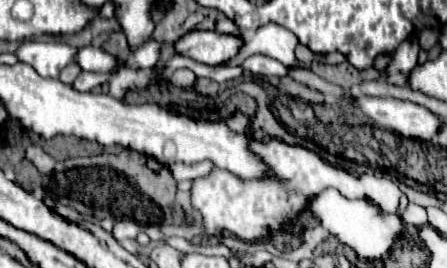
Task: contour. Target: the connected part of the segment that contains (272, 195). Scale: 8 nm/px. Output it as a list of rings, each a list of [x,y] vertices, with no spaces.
[[[274,138],[268,142],[250,140],[250,146],[270,166],[270,174],[266,180],[244,182],[218,168],[214,168],[210,176],[194,180],[192,206],[202,214],[204,228],[208,234],[228,230],[236,234],[240,240],[254,242],[268,232],[280,230],[286,222],[294,222],[298,212],[306,208],[308,200],[328,186],[335,186],[336,190],[346,198],[368,196],[388,212],[398,210],[398,202],[402,196],[398,183],[379,170],[365,173],[362,178],[356,178],[348,174],[345,169],[324,162],[312,150],[306,150],[302,146],[290,146]]]

